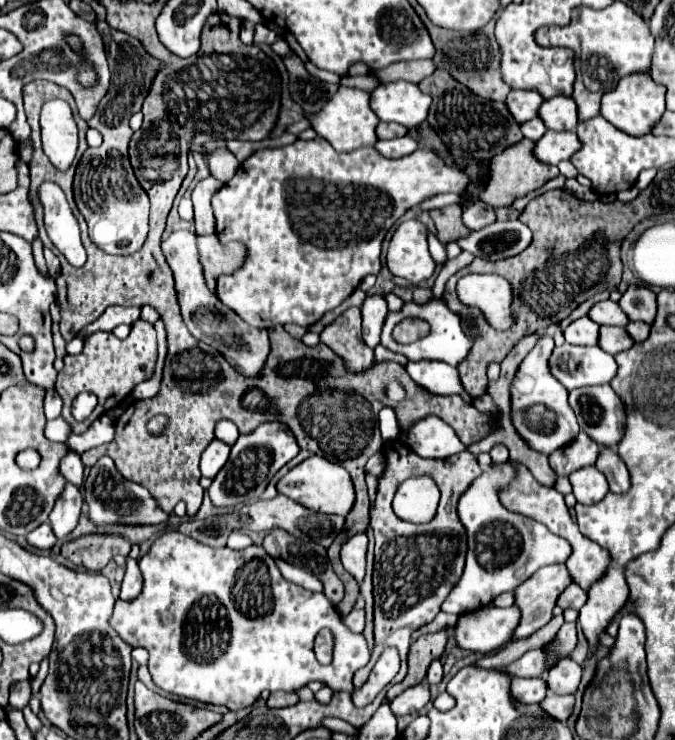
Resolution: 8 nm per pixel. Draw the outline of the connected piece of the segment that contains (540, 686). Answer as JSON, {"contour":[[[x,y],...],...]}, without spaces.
{"contour":[[[512,679],[510,697],[518,703],[532,705],[540,703],[546,697],[546,683],[544,679]]]}

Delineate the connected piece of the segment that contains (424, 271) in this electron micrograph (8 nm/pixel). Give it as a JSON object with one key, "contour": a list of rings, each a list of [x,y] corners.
{"contour":[[[404,221],[390,239],[386,265],[392,275],[420,285],[434,273],[434,259],[428,253],[426,227],[418,221]]]}

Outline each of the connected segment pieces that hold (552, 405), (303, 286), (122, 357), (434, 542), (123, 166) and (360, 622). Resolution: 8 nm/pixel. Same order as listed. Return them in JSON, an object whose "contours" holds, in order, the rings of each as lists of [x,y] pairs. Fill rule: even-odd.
{"contours":[[[[540,331],[538,335],[538,343],[524,357],[510,385],[510,417],[514,429],[530,449],[550,455],[552,451],[568,445],[578,435],[580,427],[568,405],[568,391],[548,371],[548,355],[552,353],[554,341],[546,331]]],[[[312,139],[312,141],[294,141],[292,145],[286,147],[276,147],[276,149],[260,149],[252,157],[248,157],[236,175],[214,195],[212,199],[212,209],[216,215],[216,233],[222,243],[228,241],[240,241],[246,247],[246,259],[240,269],[236,269],[232,275],[220,275],[218,285],[216,285],[216,295],[218,299],[230,307],[236,315],[240,315],[248,325],[258,327],[258,329],[272,329],[274,325],[286,325],[286,323],[296,323],[302,327],[308,327],[316,323],[326,311],[338,307],[356,287],[358,283],[368,275],[374,273],[378,275],[380,271],[380,247],[386,231],[414,205],[422,203],[426,197],[438,195],[438,193],[462,193],[468,185],[468,175],[462,173],[456,167],[446,165],[434,151],[430,149],[418,149],[412,155],[400,157],[400,159],[388,159],[382,157],[374,147],[362,147],[350,153],[336,153],[326,139]]],[[[138,321],[138,329],[132,329],[126,339],[118,339],[113,332],[97,331],[85,337],[84,346],[80,355],[66,355],[64,357],[64,369],[58,373],[60,379],[60,393],[64,397],[62,417],[70,425],[72,433],[82,433],[88,429],[88,425],[100,417],[102,413],[114,409],[120,405],[128,391],[132,391],[140,381],[148,379],[152,375],[152,367],[156,361],[156,333],[154,327],[146,321]],[[82,391],[90,391],[98,397],[98,405],[90,419],[78,423],[70,415],[70,405],[74,397]]],[[[400,441],[384,443],[384,457],[388,461],[388,471],[384,475],[384,483],[378,485],[378,497],[370,509],[370,527],[374,531],[376,547],[374,547],[374,573],[372,573],[372,585],[374,585],[374,651],[370,657],[370,663],[356,671],[354,685],[360,687],[384,647],[394,645],[400,653],[402,667],[398,675],[392,679],[392,685],[402,681],[408,673],[408,649],[410,649],[410,635],[430,623],[438,611],[440,603],[448,597],[452,587],[458,583],[462,569],[464,569],[464,557],[466,557],[466,539],[464,539],[464,527],[458,521],[456,515],[456,499],[460,493],[464,493],[464,487],[476,479],[482,469],[478,467],[478,461],[472,453],[462,451],[460,455],[452,455],[450,459],[442,463],[426,461],[414,455],[410,447],[406,447]],[[420,471],[426,471],[426,475],[432,475],[434,481],[440,487],[440,505],[430,523],[414,525],[408,521],[402,521],[394,515],[390,509],[392,495],[396,491],[396,481],[408,479],[412,475],[420,475]]],[[[106,23],[104,29],[100,29],[100,35],[106,47],[112,81],[108,93],[100,101],[98,111],[88,121],[88,125],[104,135],[104,143],[98,149],[88,149],[82,155],[76,167],[74,201],[88,223],[88,233],[96,247],[110,255],[129,255],[140,250],[146,240],[149,232],[150,203],[148,195],[138,185],[128,161],[128,141],[132,137],[128,119],[132,117],[132,111],[140,111],[148,87],[162,63],[152,59],[144,51],[144,47],[140,47],[138,39],[132,39],[130,35],[124,35],[120,31],[112,31]],[[136,197],[144,199],[136,203]]],[[[350,611],[348,615],[342,617],[342,623],[354,633],[362,633],[362,629],[364,629],[364,611]]]]}

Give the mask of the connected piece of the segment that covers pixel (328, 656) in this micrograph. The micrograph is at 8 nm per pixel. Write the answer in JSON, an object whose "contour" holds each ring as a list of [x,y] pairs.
{"contour":[[[322,629],[322,631],[316,635],[314,653],[316,653],[316,659],[318,659],[322,665],[328,665],[328,663],[332,661],[332,633],[330,633],[328,629]]]}

